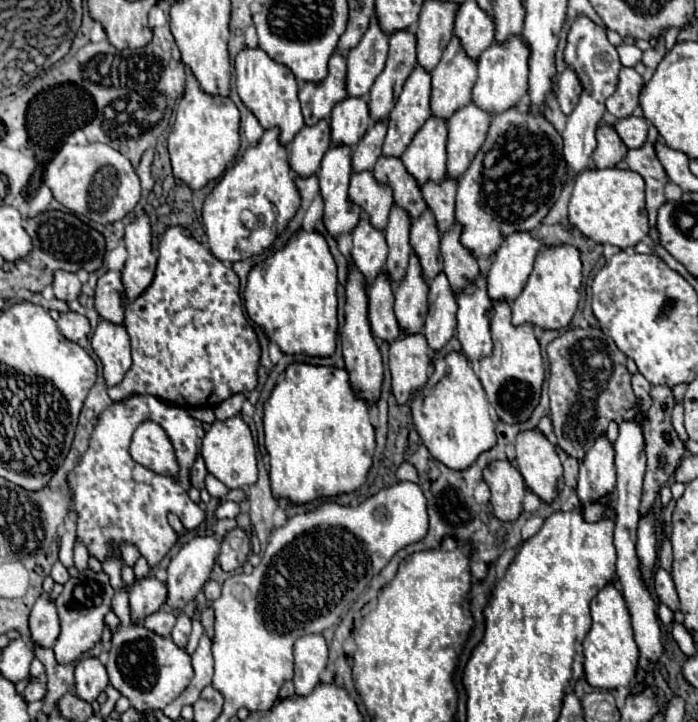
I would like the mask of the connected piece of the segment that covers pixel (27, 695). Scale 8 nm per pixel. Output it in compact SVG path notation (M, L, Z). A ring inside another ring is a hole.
M34 678L34 680L30 680L30 684L26 686L26 690L24 690L22 696L24 696L26 702L34 702L34 700L42 700L44 694L46 694L44 682L40 678Z

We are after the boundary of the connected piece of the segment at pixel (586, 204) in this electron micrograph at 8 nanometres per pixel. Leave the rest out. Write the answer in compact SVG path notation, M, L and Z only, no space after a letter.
M588 168L578 174L570 206L570 224L596 244L614 244L622 250L634 248L648 234L648 212L644 202L644 178L634 170Z

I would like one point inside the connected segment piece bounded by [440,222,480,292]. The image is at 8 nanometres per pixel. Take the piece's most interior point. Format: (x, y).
(460, 266)

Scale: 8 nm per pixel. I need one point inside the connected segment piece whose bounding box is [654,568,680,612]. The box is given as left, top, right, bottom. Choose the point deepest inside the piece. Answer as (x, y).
(663, 584)

